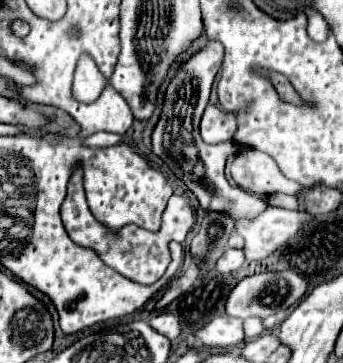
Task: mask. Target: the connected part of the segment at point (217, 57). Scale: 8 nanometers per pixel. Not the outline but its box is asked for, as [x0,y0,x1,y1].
[152,40,266,218]

